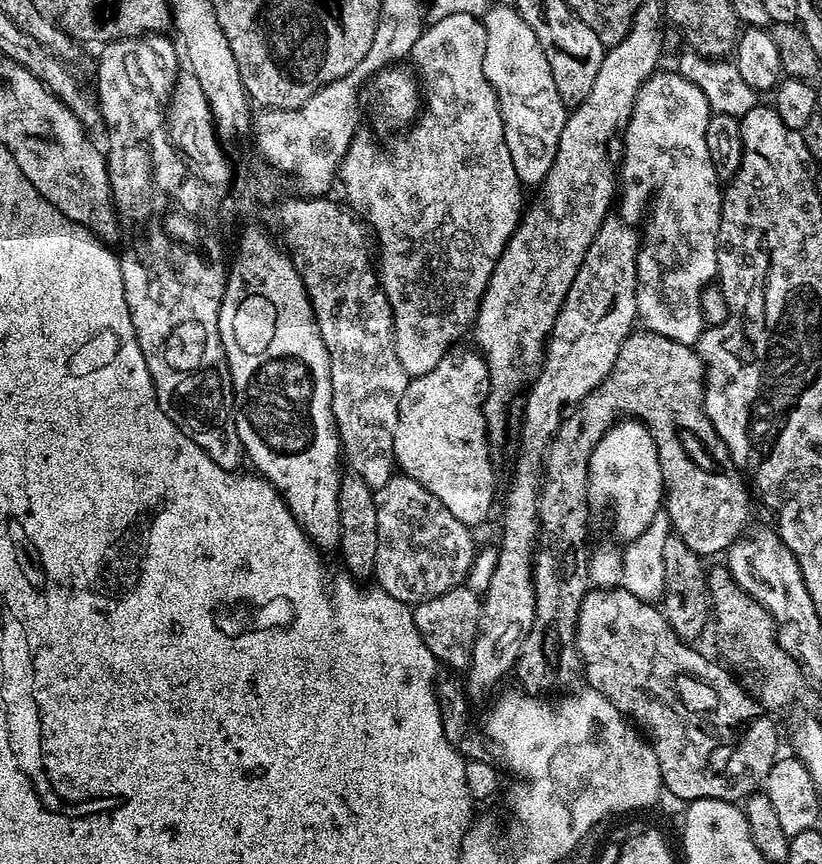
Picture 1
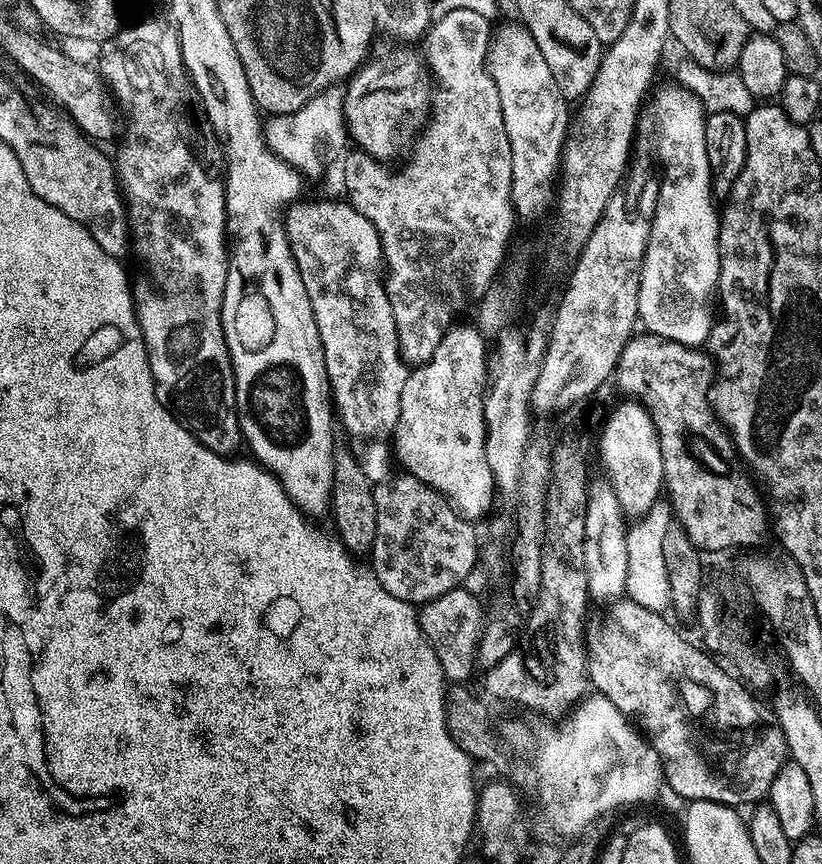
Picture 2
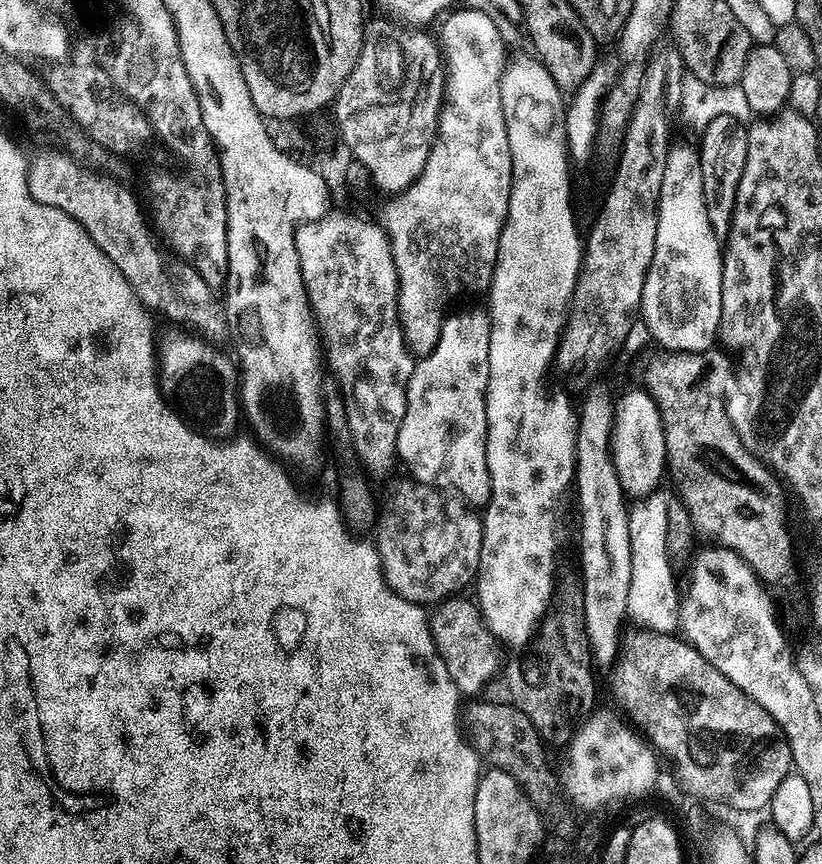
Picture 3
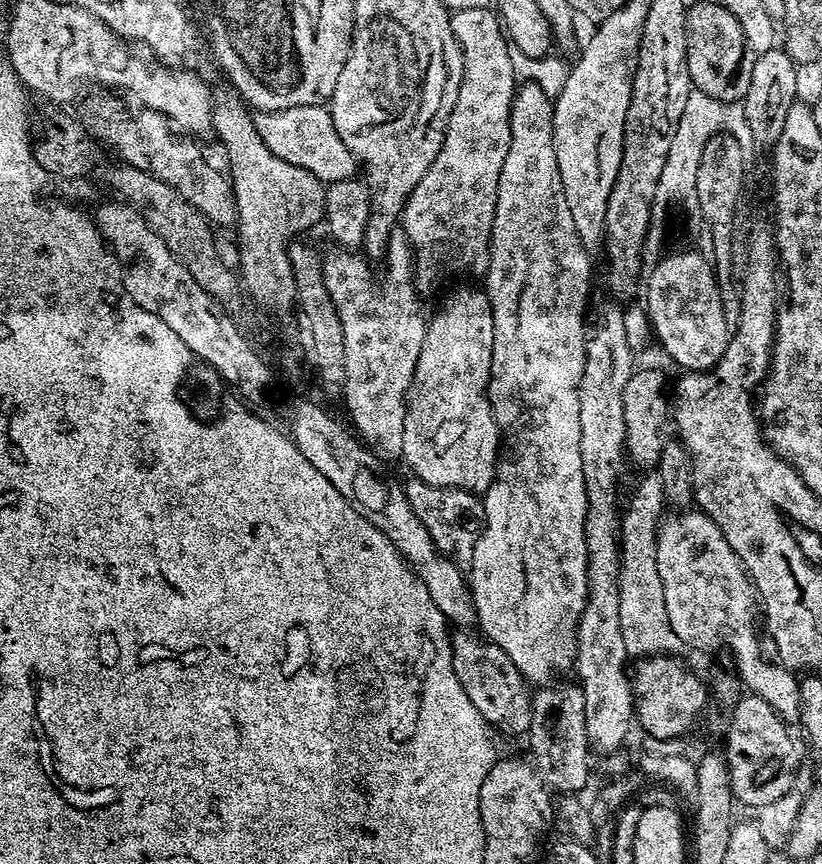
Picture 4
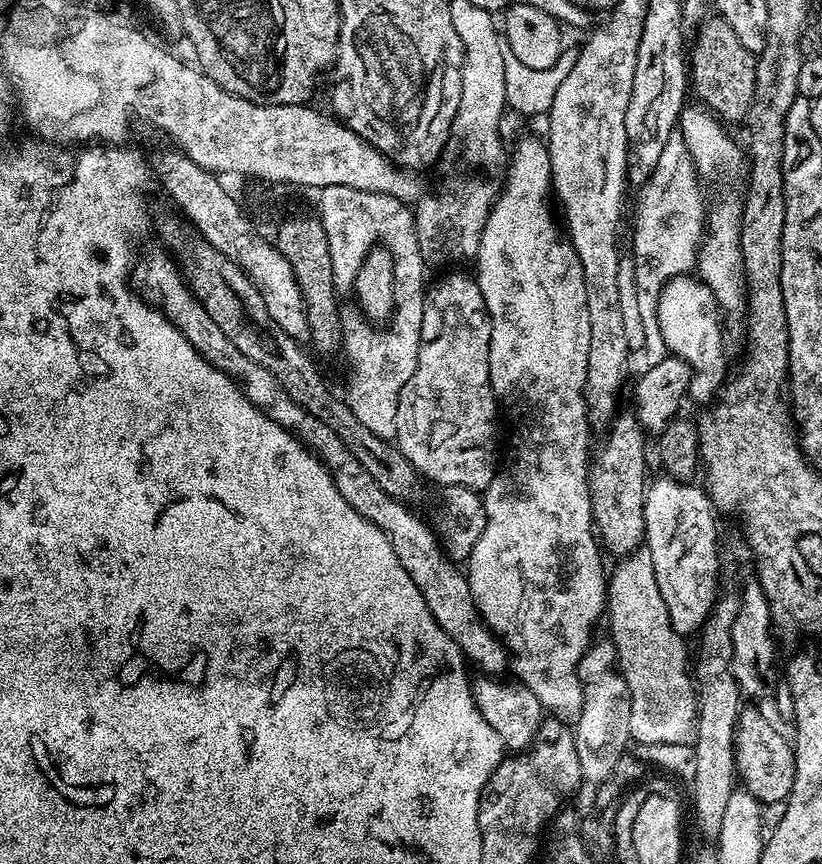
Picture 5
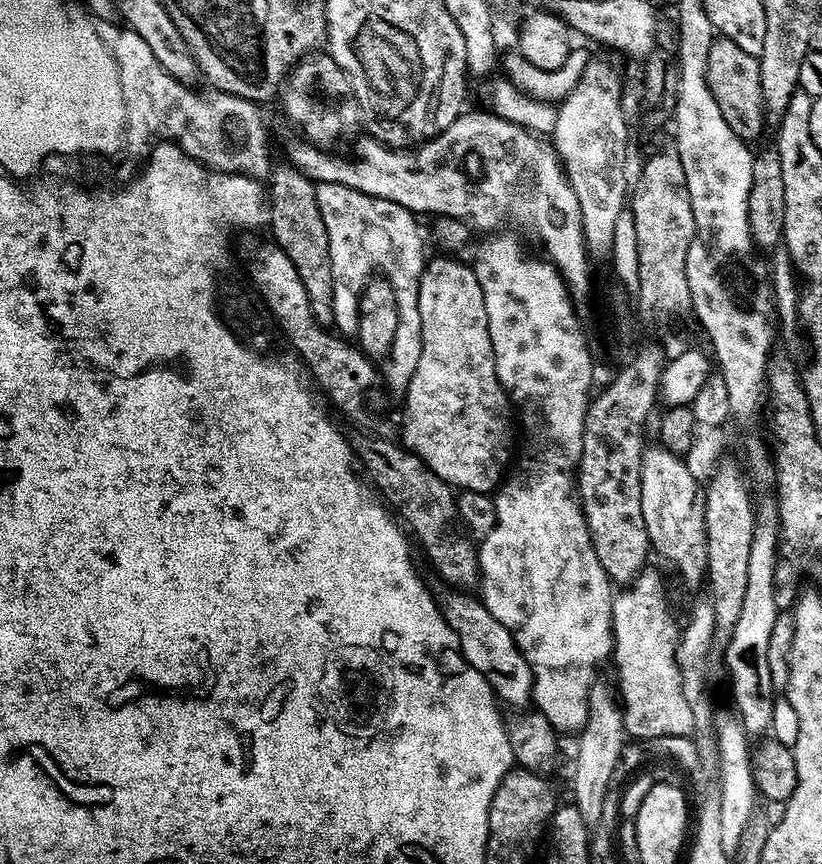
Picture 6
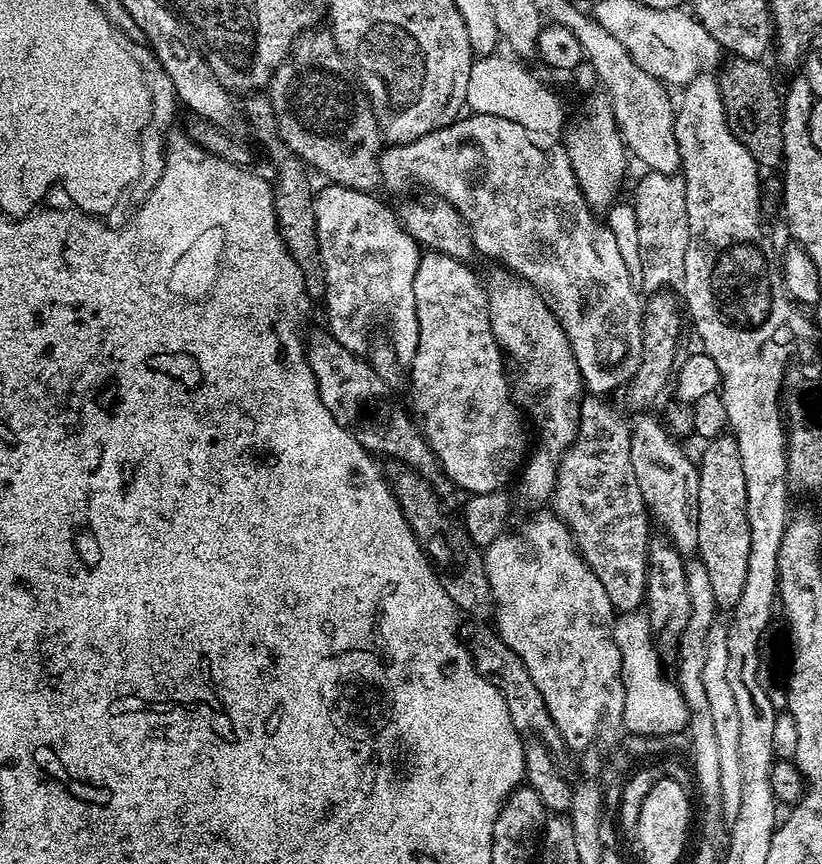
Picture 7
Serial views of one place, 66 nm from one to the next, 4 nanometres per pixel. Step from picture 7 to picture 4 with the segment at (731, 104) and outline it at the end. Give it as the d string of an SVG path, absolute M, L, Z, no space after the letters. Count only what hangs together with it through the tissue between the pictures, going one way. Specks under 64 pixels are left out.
M720 2L689 3L687 10L686 66L693 89L702 94L710 94L710 98L718 98L722 102L734 104L743 101L746 86L750 86L750 74L742 69L749 59L750 49L742 34L742 26L738 26L738 18L734 18L734 14L730 14L730 10L726 10Z

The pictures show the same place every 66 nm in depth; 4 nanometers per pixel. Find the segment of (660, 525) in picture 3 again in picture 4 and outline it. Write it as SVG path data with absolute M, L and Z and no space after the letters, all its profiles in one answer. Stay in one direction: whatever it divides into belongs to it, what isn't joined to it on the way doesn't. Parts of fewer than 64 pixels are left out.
M650 470L641 476L642 480L621 515L619 618L623 645L632 658L676 654L682 648L680 640L669 630L662 580L658 577L657 530L662 506L666 504L662 474Z

